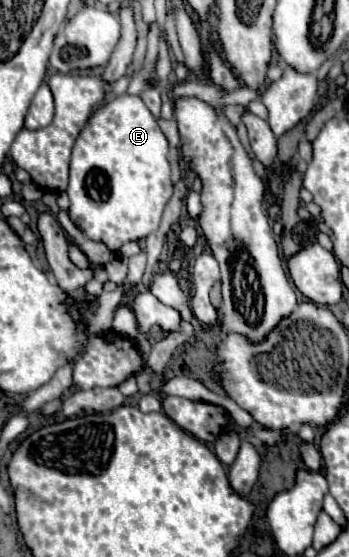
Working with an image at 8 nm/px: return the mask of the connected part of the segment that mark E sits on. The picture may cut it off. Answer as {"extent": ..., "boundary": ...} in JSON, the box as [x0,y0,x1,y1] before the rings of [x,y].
{"extent":[70,94,174,250],"boundary":[[[122,94],[112,102],[100,106],[82,128],[76,144],[72,148],[70,159],[70,218],[72,222],[96,242],[104,242],[110,250],[120,248],[128,240],[142,240],[152,234],[162,220],[164,206],[168,204],[174,184],[170,180],[170,162],[168,162],[168,140],[158,126],[158,120],[146,108],[140,96]]]}

